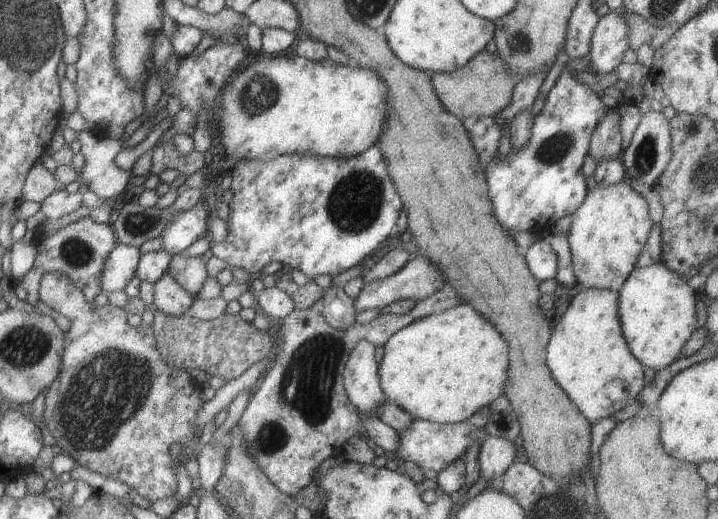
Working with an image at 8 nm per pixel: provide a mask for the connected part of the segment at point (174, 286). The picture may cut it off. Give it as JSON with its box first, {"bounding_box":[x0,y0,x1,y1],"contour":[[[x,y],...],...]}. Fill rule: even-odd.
{"bounding_box":[153,272,195,316],"contour":[[[166,272],[153,283],[153,290],[153,306],[171,316],[185,315],[195,298],[186,293]]]}

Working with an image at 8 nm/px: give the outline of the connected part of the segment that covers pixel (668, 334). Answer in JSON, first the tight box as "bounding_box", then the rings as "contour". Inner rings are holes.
{"bounding_box":[618,262,696,370],"contour":[[[655,262],[646,267],[635,267],[630,273],[629,276],[625,279],[625,282],[621,285],[621,288],[618,290],[618,315],[619,322],[622,328],[622,335],[626,340],[627,346],[631,351],[631,354],[642,364],[644,368],[652,368],[653,370],[659,370],[668,364],[671,364],[675,359],[678,358],[678,355],[681,353],[682,346],[688,341],[691,333],[696,329],[695,328],[695,294],[687,285],[687,280],[682,276],[679,276],[676,272],[673,272],[670,268],[667,268],[661,262]]]}

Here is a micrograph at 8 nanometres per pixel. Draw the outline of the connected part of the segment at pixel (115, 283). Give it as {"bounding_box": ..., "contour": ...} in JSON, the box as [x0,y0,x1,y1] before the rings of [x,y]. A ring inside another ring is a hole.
{"bounding_box":[98,243,140,292],"contour":[[[116,243],[103,261],[98,283],[101,292],[120,291],[133,278],[140,259],[138,247]]]}

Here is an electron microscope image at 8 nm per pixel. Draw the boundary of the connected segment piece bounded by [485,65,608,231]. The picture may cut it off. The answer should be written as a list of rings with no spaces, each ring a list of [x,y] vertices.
[[[565,65],[555,84],[549,90],[540,112],[533,119],[530,128],[529,142],[522,149],[511,147],[505,160],[499,155],[486,169],[486,185],[488,197],[495,220],[509,228],[509,230],[536,231],[546,225],[553,225],[556,220],[574,214],[577,207],[583,202],[587,193],[585,176],[581,172],[583,157],[588,153],[590,136],[598,121],[608,112],[608,107],[601,102],[600,96],[591,88],[574,77],[574,70]]]

